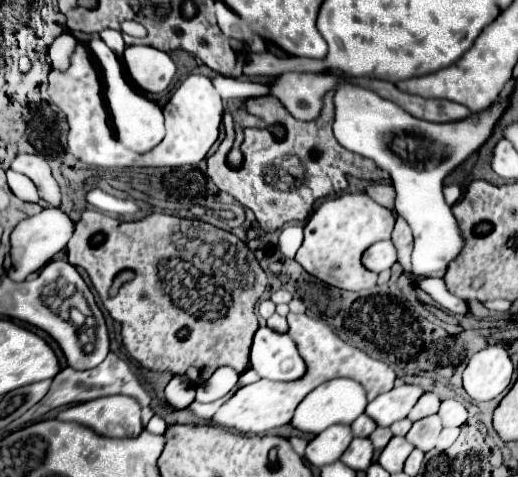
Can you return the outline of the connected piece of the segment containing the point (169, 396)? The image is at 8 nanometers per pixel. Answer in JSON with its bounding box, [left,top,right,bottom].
[164,377,194,409]

